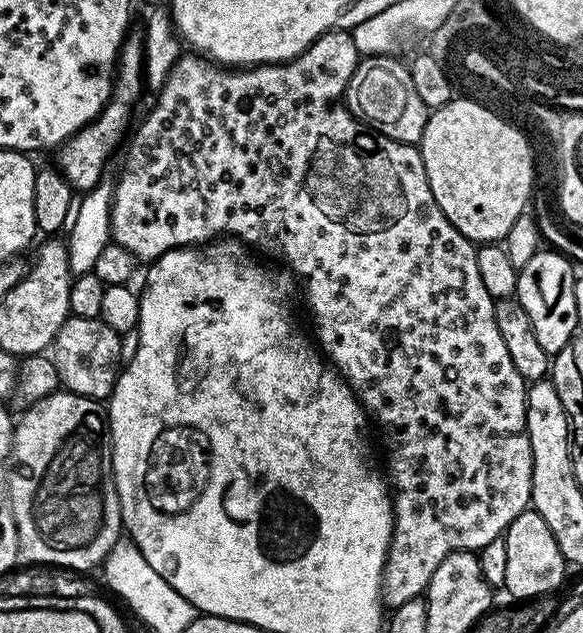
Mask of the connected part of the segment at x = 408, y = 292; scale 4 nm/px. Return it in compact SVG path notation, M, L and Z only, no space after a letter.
M330 30L328 34L323 34L316 42L309 44L309 48L305 48L305 52L301 52L296 58L289 59L288 62L273 62L265 66L252 66L250 68L224 68L202 56L180 56L173 68L169 72L169 76L165 80L165 84L154 95L155 107L147 114L147 119L140 124L135 132L133 144L127 150L127 155L123 158L123 171L119 174L119 179L115 178L113 185L111 200L111 238L117 244L121 244L121 248L129 248L129 252L133 252L136 260L142 260L144 263L150 264L155 259L160 258L162 254L170 250L181 250L184 248L198 248L206 243L222 239L226 236L231 240L238 240L248 247L260 246L267 254L272 254L275 258L280 258L284 262L282 265L290 270L296 279L301 283L301 290L307 293L307 306L311 309L311 318L315 321L315 334L319 337L317 346L325 355L328 362L339 371L340 374L346 378L351 389L354 390L356 398L359 403L363 405L363 409L367 411L372 419L379 421L379 426L383 429L383 438L387 441L387 450L391 455L387 458L387 466L391 469L391 478L389 474L389 482L393 487L393 509L395 511L395 527L391 533L391 543L387 549L387 563L383 566L383 596L382 599L388 607L394 608L405 604L409 600L420 597L426 591L429 580L433 576L433 572L437 572L437 567L440 566L441 560L445 560L445 556L449 556L458 550L470 550L478 552L482 550L485 544L489 544L489 540L500 537L506 531L510 522L517 520L517 516L521 516L523 510L531 506L531 477L533 476L533 452L529 444L529 436L527 435L527 388L528 383L521 376L521 372L517 372L517 368L513 368L513 360L509 356L509 348L505 348L505 340L501 340L501 332L497 332L497 320L495 319L495 303L496 299L489 296L489 292L485 292L485 284L481 284L481 272L477 272L477 260L475 259L476 247L470 242L467 237L461 233L451 221L445 216L445 212L441 212L441 208L437 204L437 200L433 196L433 192L429 188L429 180L425 172L425 164L423 163L423 155L418 145L406 146L404 142L394 142L389 140L383 134L378 134L377 131L371 129L370 126L364 124L348 107L345 105L344 98L347 92L347 82L353 76L353 72L359 69L361 56L357 52L357 44L353 44L350 33L346 30Z

